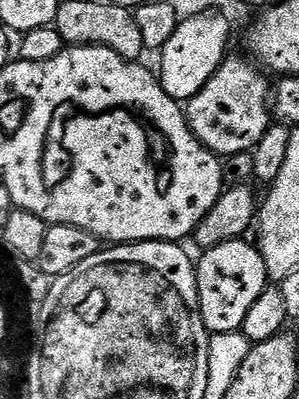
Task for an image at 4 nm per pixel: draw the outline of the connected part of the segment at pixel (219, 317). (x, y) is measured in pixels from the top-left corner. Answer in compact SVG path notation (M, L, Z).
M244 239L226 241L217 247L207 248L204 255L195 264L196 284L198 285L198 297L200 298L200 316L206 325L209 336L239 331L242 321L246 321L246 313L250 313L250 305L262 297L264 291L269 290L270 276L268 266L262 257L259 246L248 244Z

